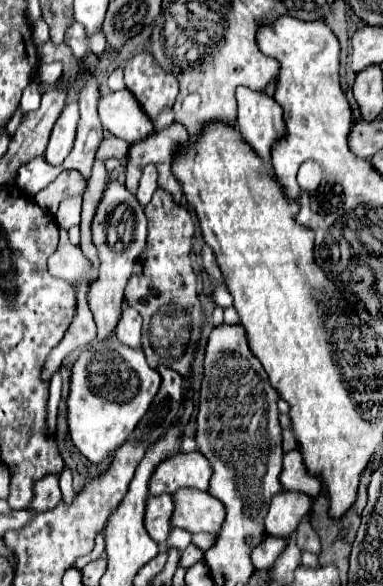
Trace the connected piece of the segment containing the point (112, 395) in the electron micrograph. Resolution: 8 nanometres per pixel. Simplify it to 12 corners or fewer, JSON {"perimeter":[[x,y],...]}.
{"perimeter":[[116,337],[72,369],[68,431],[92,463],[112,457],[162,377]]}

